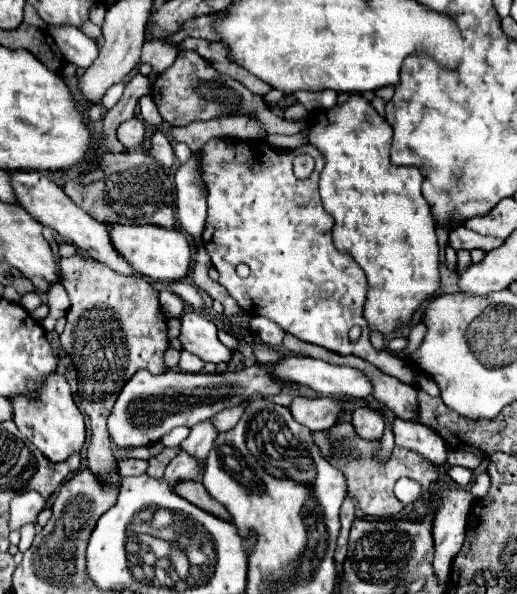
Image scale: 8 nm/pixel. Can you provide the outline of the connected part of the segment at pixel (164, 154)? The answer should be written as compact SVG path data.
M155 130L153 138L151 138L151 148L149 148L149 154L161 162L165 168L171 168L173 162L175 162L175 154L173 154L173 148L169 144L169 140L165 138L165 134L161 130Z

